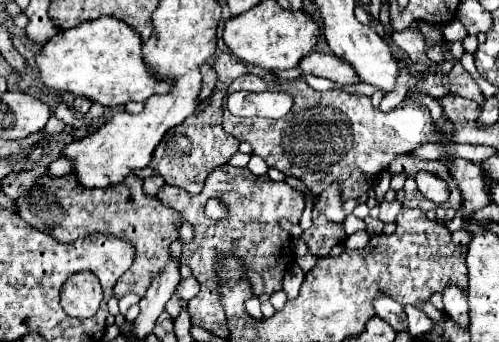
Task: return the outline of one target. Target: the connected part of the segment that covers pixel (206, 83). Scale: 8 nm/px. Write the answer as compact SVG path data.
M204 63L204 67L200 67L202 73L202 91L200 91L200 101L204 101L206 97L210 97L214 85L216 85L216 73L212 69L212 65Z

